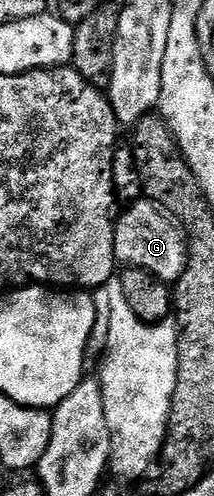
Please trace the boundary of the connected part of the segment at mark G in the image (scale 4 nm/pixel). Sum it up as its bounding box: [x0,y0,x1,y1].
[114,198,187,284]

